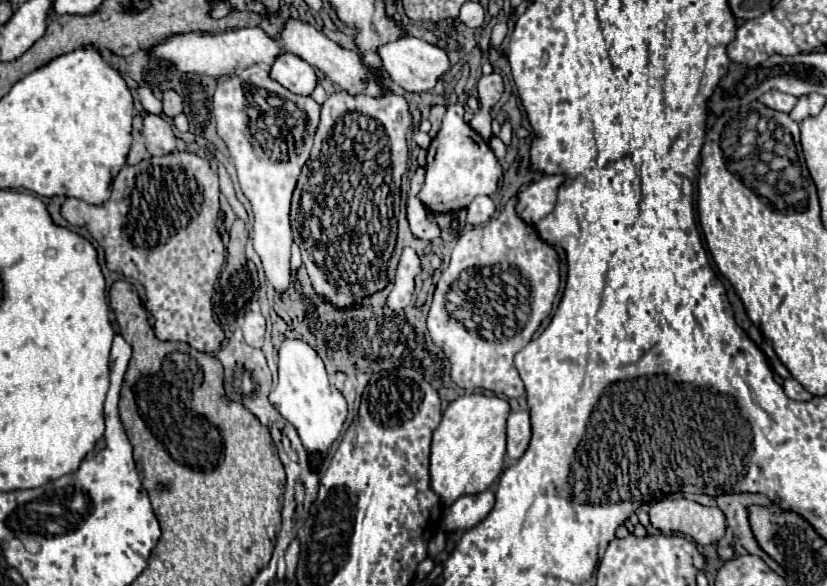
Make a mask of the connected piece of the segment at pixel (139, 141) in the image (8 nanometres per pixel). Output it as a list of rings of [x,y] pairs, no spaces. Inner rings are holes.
[[[138,113],[134,117],[134,143],[132,143],[132,149],[128,155],[128,163],[136,165],[138,161],[142,161],[146,157],[148,157],[148,151],[144,147],[144,139],[142,139],[142,113]]]

